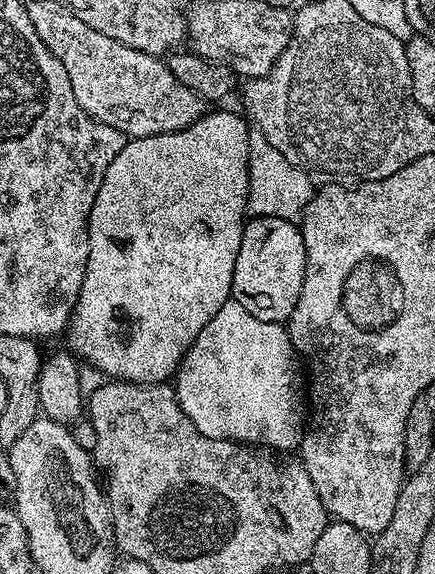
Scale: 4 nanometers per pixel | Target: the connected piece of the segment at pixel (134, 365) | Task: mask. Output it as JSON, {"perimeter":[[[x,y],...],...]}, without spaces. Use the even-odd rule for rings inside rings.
{"perimeter":[[[209,111],[198,119],[195,124],[188,125],[186,129],[180,129],[174,133],[160,133],[150,137],[135,137],[126,140],[123,151],[119,151],[119,155],[115,155],[115,159],[111,159],[111,167],[107,167],[107,175],[103,175],[103,183],[99,187],[99,195],[95,195],[95,203],[91,207],[87,271],[83,275],[83,287],[79,291],[79,299],[75,303],[72,315],[69,316],[69,328],[67,330],[67,338],[69,337],[70,345],[68,345],[68,348],[82,362],[98,368],[106,378],[114,381],[130,381],[136,385],[159,385],[168,382],[176,374],[177,366],[180,365],[181,360],[185,357],[185,352],[189,350],[191,343],[195,343],[199,331],[203,331],[203,327],[207,327],[207,323],[215,315],[215,311],[219,311],[219,307],[223,307],[223,303],[230,300],[233,291],[233,276],[235,275],[235,255],[239,255],[239,243],[243,239],[243,231],[245,230],[245,222],[247,220],[245,200],[247,199],[247,187],[249,186],[249,130],[251,125],[242,114],[241,117],[237,113],[212,113],[212,111]]]}

